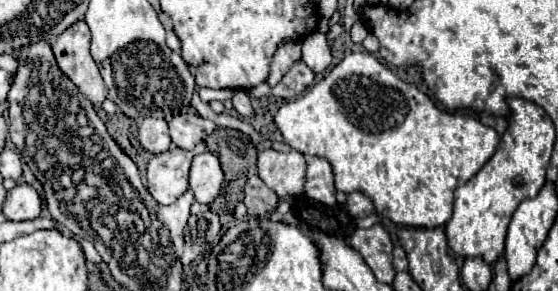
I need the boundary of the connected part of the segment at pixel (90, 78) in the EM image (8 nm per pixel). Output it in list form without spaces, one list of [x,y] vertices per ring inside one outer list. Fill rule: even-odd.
[[[84,20],[68,26],[52,44],[56,62],[60,70],[86,94],[92,104],[102,104],[108,96],[106,84],[100,76],[100,70],[90,56],[90,28]]]

